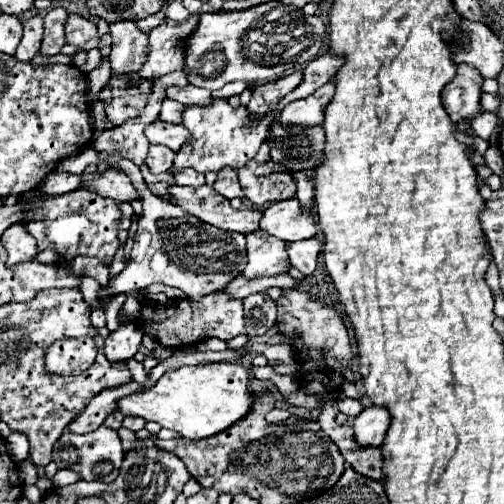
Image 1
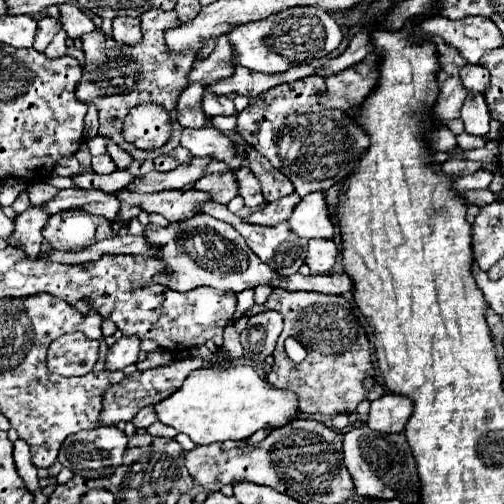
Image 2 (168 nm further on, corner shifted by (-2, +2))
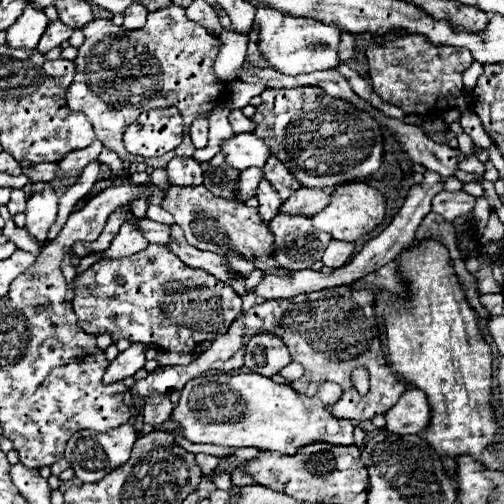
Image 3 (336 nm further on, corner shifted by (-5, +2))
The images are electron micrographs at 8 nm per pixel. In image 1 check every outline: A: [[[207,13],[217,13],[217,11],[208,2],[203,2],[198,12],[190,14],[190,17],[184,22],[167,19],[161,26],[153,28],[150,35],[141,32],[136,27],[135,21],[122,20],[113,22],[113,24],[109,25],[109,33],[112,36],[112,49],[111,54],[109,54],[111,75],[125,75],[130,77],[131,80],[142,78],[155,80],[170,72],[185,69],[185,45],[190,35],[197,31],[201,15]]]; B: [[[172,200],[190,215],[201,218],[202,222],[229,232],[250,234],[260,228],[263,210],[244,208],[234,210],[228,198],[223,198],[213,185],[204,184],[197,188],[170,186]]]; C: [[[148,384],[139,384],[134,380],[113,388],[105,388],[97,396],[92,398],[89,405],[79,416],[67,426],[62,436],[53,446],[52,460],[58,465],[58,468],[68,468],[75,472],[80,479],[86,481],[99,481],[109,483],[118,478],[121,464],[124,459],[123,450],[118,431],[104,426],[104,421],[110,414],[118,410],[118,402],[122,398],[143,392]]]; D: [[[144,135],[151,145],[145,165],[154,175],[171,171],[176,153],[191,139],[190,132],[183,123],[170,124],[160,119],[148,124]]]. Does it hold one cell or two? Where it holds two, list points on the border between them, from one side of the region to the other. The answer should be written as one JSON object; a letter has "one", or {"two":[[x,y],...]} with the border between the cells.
{"A":{"two":[[148,35],[148,51],[145,61],[136,72],[139,78]]},"B":"one","C":{"two":[[103,425],[85,433],[66,430]]},"D":{"two":[[151,145],[162,144],[175,153]]}}

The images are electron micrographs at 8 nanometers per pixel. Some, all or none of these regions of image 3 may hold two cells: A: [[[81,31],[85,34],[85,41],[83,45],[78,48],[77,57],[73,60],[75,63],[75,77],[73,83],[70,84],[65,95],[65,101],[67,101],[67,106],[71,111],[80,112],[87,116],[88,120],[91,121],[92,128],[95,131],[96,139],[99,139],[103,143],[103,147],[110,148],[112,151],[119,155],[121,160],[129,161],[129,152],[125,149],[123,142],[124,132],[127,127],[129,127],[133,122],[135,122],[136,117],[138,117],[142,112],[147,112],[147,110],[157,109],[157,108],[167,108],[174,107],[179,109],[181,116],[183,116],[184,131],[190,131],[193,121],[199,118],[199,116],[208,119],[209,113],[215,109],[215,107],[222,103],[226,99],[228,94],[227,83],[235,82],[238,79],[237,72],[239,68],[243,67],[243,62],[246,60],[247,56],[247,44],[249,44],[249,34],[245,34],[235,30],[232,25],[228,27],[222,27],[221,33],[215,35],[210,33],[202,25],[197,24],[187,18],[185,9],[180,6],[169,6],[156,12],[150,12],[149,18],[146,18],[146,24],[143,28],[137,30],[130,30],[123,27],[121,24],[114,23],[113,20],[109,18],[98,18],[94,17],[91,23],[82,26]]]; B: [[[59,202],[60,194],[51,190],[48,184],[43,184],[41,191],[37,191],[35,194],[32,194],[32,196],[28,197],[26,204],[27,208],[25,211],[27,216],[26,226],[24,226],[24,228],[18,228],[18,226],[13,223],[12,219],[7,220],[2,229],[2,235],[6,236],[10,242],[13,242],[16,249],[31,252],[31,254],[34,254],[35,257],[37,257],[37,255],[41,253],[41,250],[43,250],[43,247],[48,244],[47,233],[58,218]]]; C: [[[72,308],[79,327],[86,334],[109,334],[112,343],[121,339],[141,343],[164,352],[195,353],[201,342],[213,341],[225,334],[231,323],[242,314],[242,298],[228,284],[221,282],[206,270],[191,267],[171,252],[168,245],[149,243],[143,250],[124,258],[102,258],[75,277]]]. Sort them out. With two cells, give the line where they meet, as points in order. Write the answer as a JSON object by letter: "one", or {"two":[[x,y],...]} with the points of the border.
{"A":{"two":[[218,35],[221,44],[213,62],[213,71],[226,83]]},"B":{"two":[[24,226],[26,231],[42,247]]},"C":"one"}

